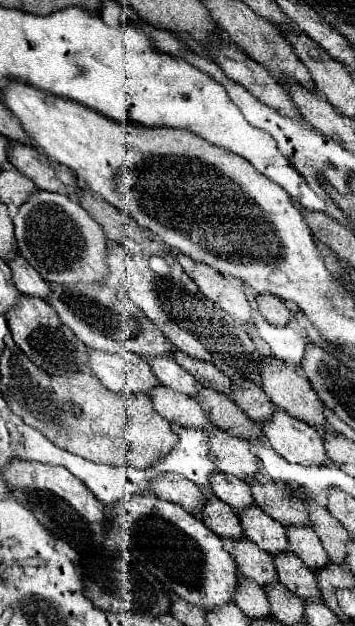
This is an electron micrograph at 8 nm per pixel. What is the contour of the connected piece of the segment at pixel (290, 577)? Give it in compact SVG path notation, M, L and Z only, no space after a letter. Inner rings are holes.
M293 553L275 555L275 567L277 567L277 573L279 573L279 581L291 593L295 593L299 599L303 599L303 601L307 601L307 599L321 601L315 571L309 569L299 557L295 557Z

